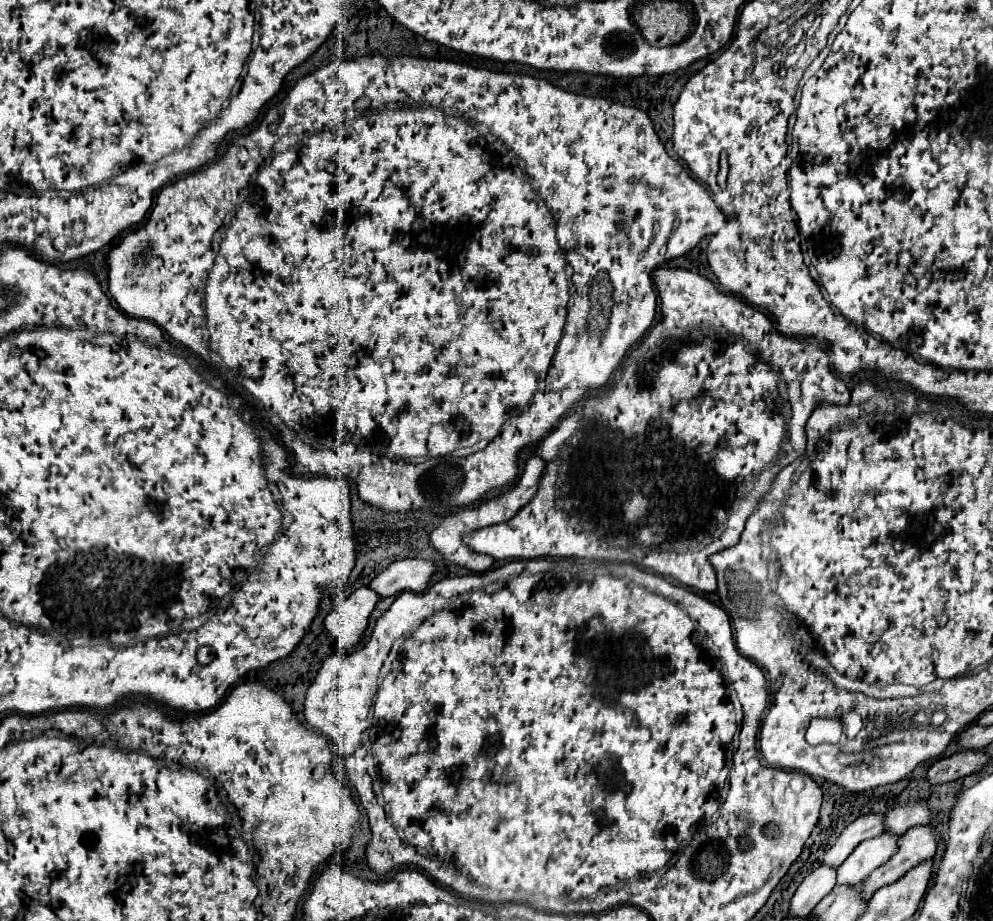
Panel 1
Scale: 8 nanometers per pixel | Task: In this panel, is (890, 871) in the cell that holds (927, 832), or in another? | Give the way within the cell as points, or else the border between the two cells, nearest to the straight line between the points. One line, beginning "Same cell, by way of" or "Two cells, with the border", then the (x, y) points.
Same cell, by way of (890, 870)

